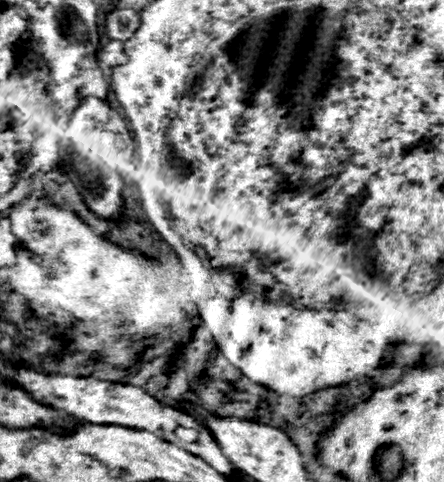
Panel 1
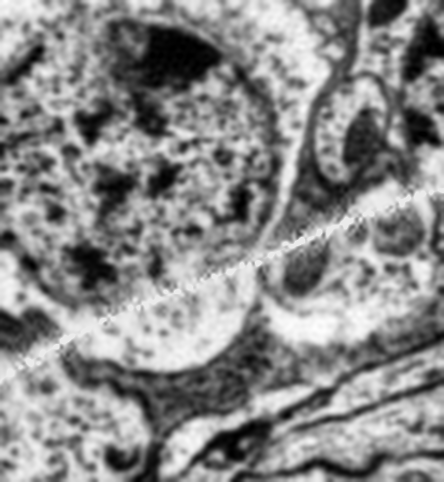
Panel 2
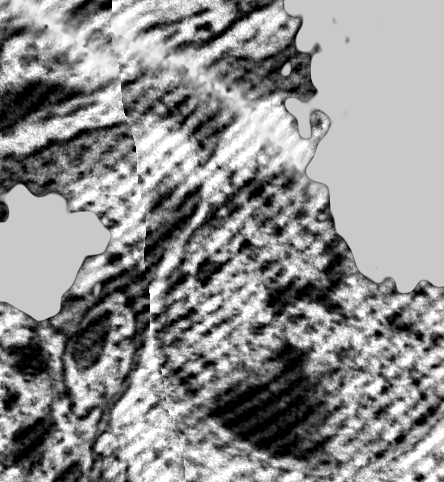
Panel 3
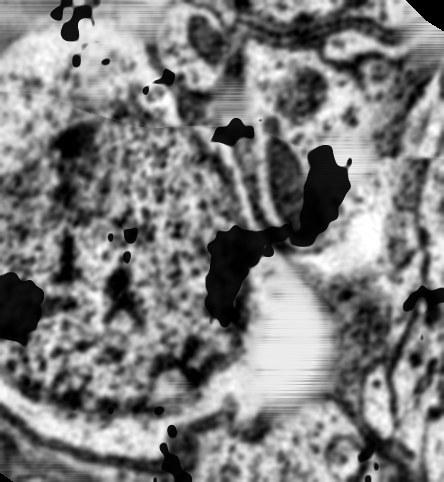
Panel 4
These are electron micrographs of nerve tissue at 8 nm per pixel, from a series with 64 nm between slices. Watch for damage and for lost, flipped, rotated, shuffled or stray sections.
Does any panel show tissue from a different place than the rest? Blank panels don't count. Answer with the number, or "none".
none

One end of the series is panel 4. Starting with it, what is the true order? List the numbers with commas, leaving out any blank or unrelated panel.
4, 2, 3, 1

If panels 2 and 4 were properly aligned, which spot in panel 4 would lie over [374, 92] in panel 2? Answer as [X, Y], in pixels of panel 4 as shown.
[184, 15]

